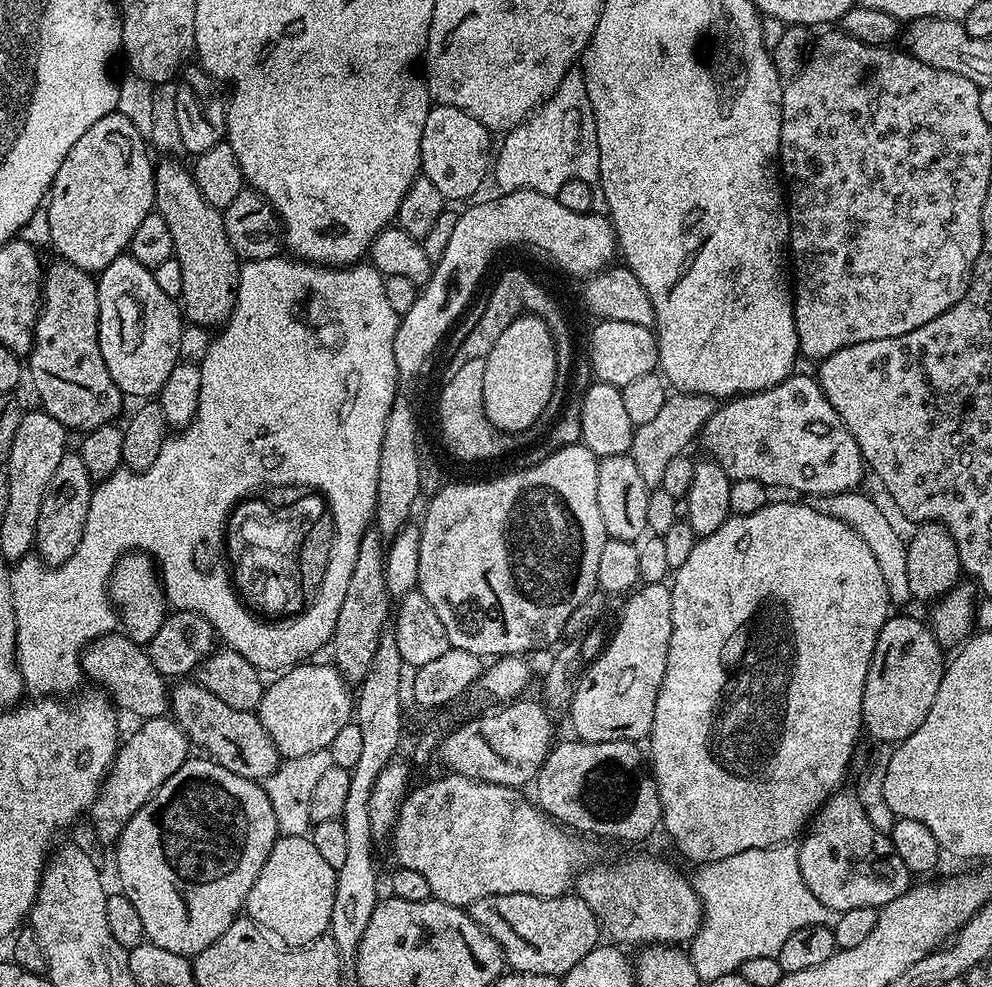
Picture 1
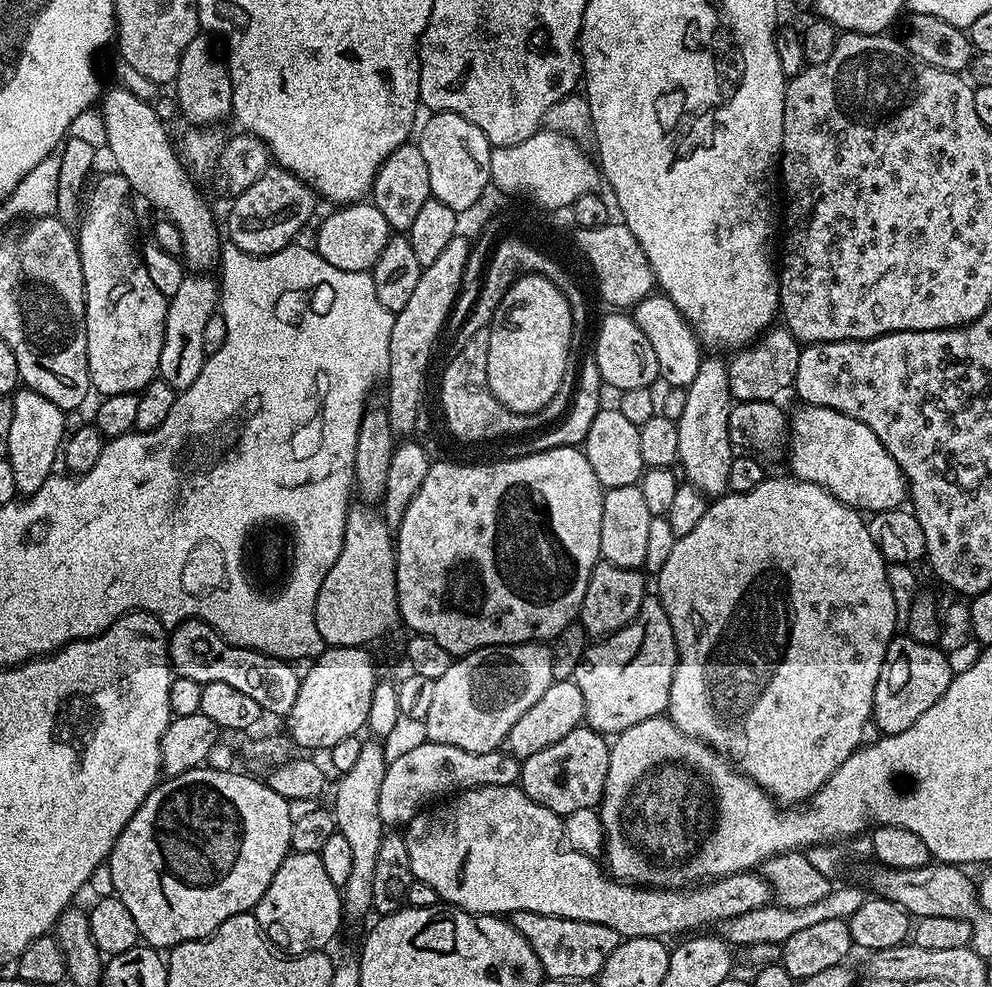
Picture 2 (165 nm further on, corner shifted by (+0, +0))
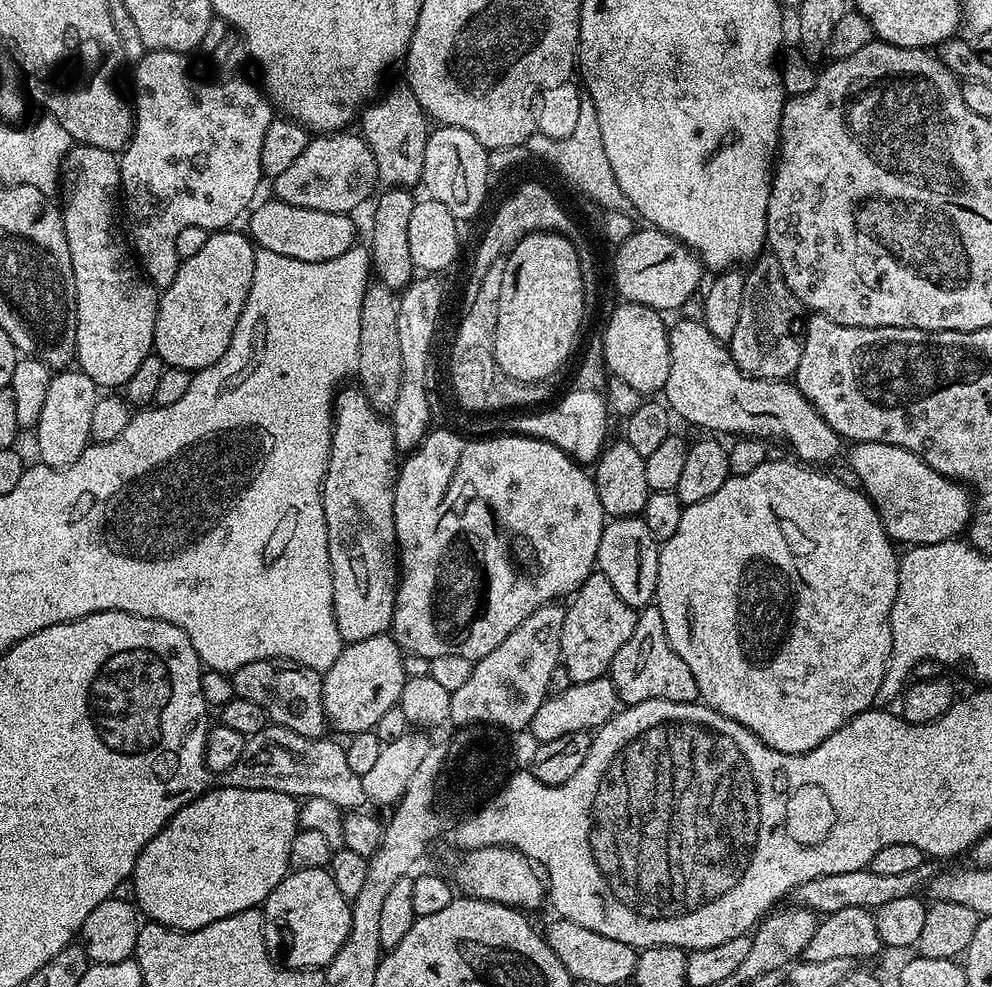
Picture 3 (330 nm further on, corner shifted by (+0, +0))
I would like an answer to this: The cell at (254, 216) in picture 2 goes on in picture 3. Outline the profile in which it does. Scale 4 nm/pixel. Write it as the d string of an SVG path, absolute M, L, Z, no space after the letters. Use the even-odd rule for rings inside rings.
M341 130L309 139L306 150L298 154L297 160L284 173L274 177L275 199L306 210L355 213L355 208L377 191L378 177L374 154L363 135L351 136L350 133Z

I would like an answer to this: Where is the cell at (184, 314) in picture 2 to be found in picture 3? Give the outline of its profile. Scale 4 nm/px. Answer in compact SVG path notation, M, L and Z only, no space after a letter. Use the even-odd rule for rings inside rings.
M236 230L213 231L206 246L202 246L194 258L179 261L174 282L170 282L170 286L159 293L152 347L155 355L162 357L169 368L181 368L193 374L201 372L204 368L214 366L214 362L226 354L226 346L230 346L230 338L234 338L234 326L238 326L242 306L246 306L246 294L250 294L250 282L254 282L257 249L243 231L232 231Z

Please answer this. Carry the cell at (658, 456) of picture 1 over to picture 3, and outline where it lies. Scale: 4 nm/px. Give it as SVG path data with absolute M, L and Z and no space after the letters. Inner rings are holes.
M761 255L755 261L754 267L756 269L752 273L749 271L744 277L742 314L730 341L730 351L734 362L743 370L745 376L753 376L759 380L788 380L795 377L798 362L802 358L806 309L798 302L798 298L794 298L790 286L786 286L786 278L782 278L782 270L778 266L776 256Z

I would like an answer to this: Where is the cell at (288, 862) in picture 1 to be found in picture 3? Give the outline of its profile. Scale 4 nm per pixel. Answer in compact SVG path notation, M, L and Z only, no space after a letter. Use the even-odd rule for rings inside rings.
M319 868L318 870L292 870L288 875L282 878L282 882L278 882L278 886L274 886L272 893L264 899L262 905L264 914L264 943L269 949L280 952L288 951L287 967L297 970L324 970L334 958L334 954L338 954L338 950L342 950L342 942L346 942L346 934L350 934L350 914L352 913L352 905L342 893L338 891L338 886L334 886L334 878L328 868Z

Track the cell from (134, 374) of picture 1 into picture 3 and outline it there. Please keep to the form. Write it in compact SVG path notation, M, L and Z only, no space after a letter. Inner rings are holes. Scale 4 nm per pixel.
M76 144L64 155L59 187L62 192L64 188L62 215L76 287L75 363L81 372L88 375L101 389L120 390L138 371L138 366L142 366L142 362L146 362L146 358L153 355L158 292L138 267L125 237L123 240L116 229L116 204L120 192L120 161L117 153L89 144Z

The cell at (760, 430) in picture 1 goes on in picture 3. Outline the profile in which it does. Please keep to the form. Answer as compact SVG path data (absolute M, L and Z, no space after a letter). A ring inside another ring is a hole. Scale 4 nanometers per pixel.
M861 440L853 443L848 452L848 464L857 476L859 487L865 496L872 501L884 524L886 534L893 542L904 543L904 546L918 544L937 544L943 540L959 537L967 529L968 521L972 518L974 496L959 480L949 480L947 476L938 474L922 458L910 454L910 450L899 448L886 442L870 442Z

